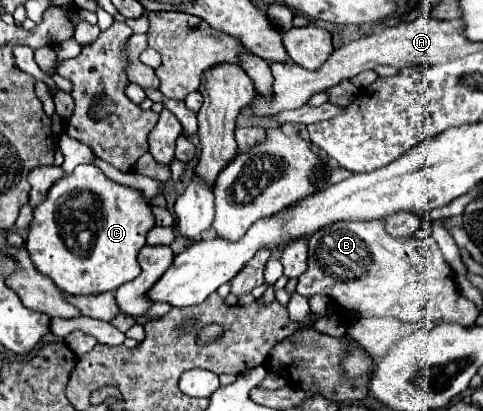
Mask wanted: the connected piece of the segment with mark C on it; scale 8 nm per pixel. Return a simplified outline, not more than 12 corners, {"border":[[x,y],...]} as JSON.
{"border":[[80,164],[34,208],[26,250],[62,292],[140,274],[144,194]]}

